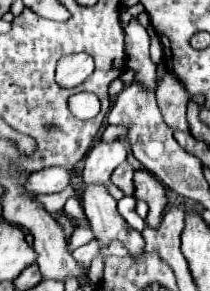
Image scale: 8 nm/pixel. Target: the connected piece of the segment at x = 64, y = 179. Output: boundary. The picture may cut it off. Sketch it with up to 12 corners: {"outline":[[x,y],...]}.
{"outline":[[66,167],[30,173],[30,193],[58,193],[70,185]]}

